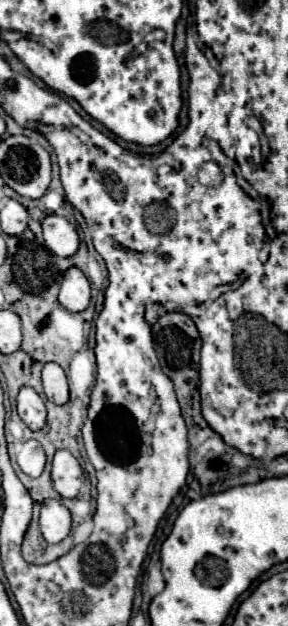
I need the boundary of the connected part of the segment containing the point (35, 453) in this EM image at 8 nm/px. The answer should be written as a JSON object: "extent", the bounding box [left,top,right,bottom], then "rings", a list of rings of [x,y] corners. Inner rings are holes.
{"extent":[17,440,45,478],"rings":[[[27,440],[21,448],[21,452],[17,454],[17,464],[27,476],[37,478],[45,468],[43,446],[37,440]]]}

